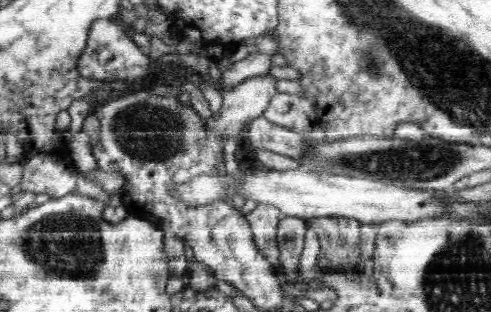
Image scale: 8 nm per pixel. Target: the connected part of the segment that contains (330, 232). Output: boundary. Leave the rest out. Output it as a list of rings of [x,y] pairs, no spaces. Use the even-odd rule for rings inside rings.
[[[314,217],[307,219],[307,224],[316,232],[320,242],[319,269],[331,261],[342,264],[362,257],[360,239],[363,226],[356,219]]]

